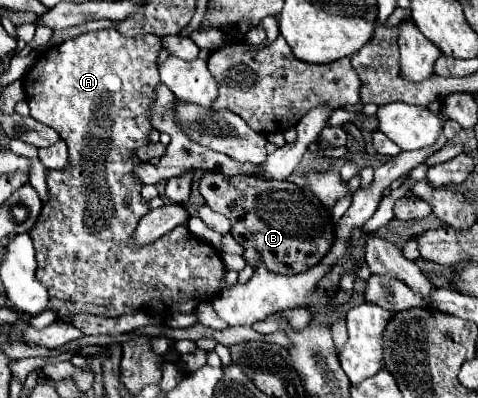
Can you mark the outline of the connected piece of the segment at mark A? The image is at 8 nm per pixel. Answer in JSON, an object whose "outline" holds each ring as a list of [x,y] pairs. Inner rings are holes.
{"outline":[[[115,29],[89,31],[45,49],[21,79],[31,117],[55,129],[69,147],[69,169],[47,171],[47,201],[43,203],[35,227],[29,231],[37,253],[37,279],[49,291],[51,305],[47,309],[57,315],[57,321],[81,313],[97,315],[99,307],[105,309],[107,317],[145,311],[169,319],[173,313],[195,311],[199,303],[211,301],[227,289],[223,283],[225,265],[221,253],[191,235],[187,225],[175,227],[169,235],[149,245],[137,247],[131,241],[141,215],[151,211],[149,203],[141,197],[143,183],[135,179],[133,169],[143,163],[135,151],[151,143],[151,107],[155,103],[157,85],[161,83],[157,71],[159,51],[161,39],[157,35],[137,35],[129,39]]]}

